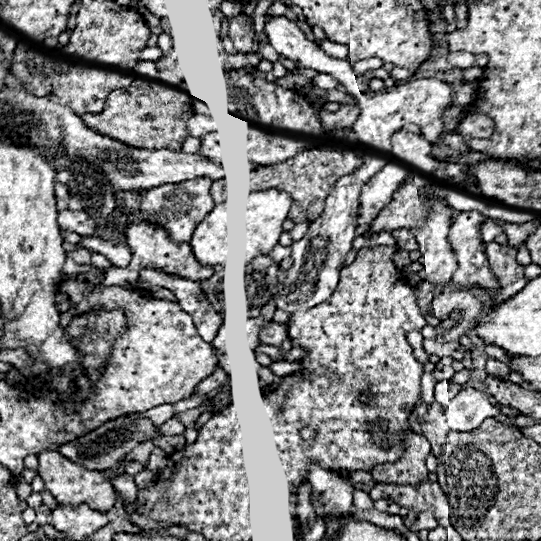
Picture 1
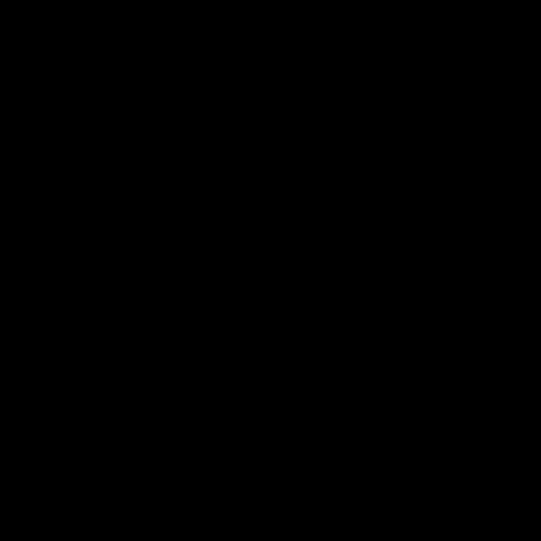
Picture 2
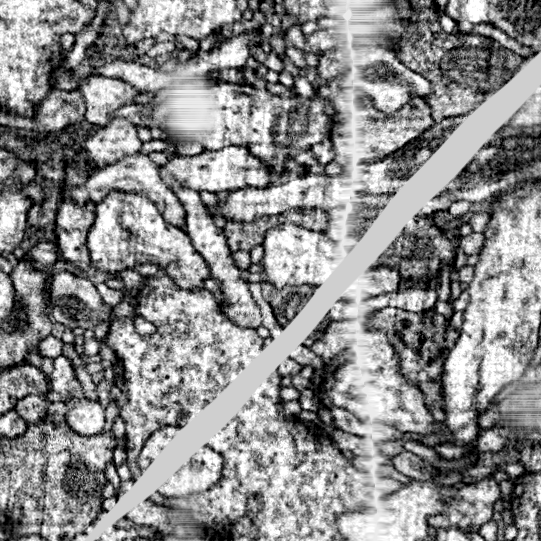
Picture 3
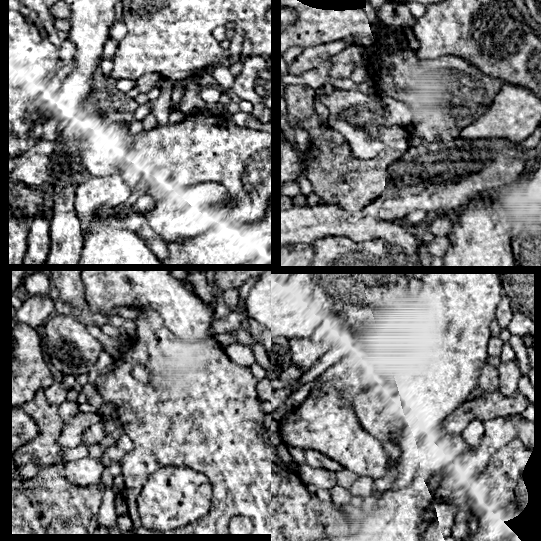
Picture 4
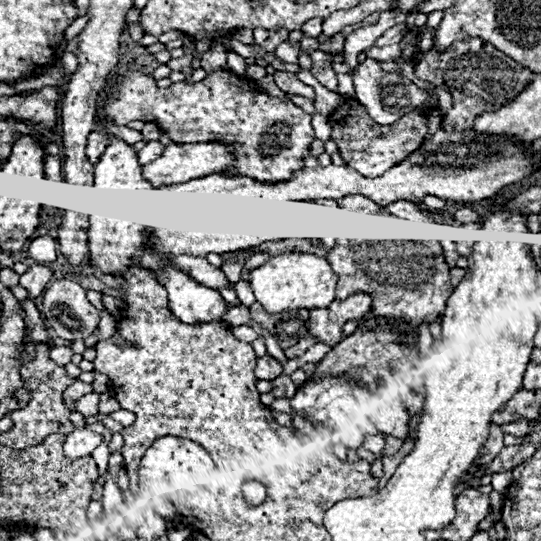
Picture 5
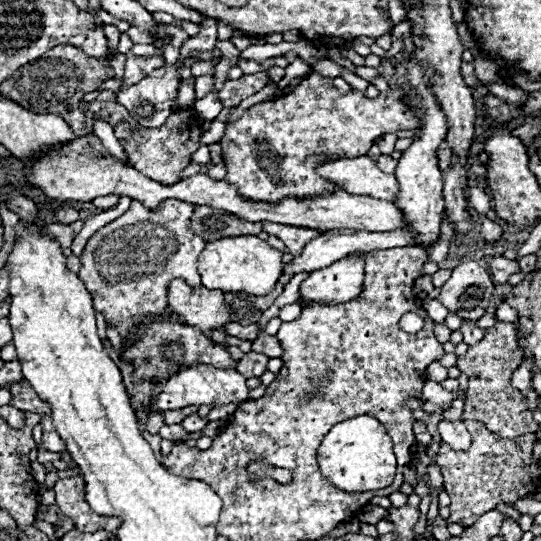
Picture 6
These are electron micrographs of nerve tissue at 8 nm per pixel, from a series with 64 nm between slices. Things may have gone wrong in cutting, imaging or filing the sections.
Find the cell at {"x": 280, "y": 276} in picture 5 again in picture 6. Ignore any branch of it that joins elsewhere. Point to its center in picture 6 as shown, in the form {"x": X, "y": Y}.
{"x": 236, "y": 264}

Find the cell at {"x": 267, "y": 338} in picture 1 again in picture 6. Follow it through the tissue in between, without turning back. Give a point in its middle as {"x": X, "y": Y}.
{"x": 264, "y": 344}

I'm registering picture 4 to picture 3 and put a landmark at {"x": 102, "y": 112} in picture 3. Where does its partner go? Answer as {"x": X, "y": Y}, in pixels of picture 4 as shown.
{"x": 94, "y": 161}

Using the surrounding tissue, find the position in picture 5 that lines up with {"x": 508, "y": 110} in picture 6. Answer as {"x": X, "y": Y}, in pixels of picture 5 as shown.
{"x": 27, "y": 104}

